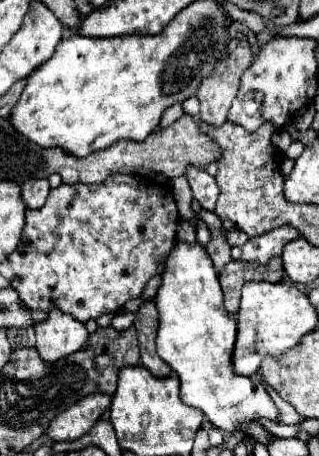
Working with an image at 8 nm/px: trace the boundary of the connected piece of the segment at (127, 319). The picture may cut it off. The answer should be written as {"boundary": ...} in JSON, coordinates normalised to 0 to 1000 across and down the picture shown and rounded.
{"boundary":[[[370,682],[351,700],[351,717],[370,717],[370,721],[401,721],[420,704],[420,686],[408,682]]]}

